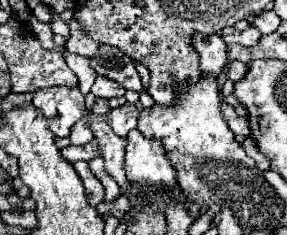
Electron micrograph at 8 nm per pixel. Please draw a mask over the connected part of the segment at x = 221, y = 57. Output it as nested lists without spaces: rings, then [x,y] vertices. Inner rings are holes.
[[[196,34],[192,36],[192,46],[200,56],[200,70],[218,76],[228,64],[226,44],[218,34]]]

